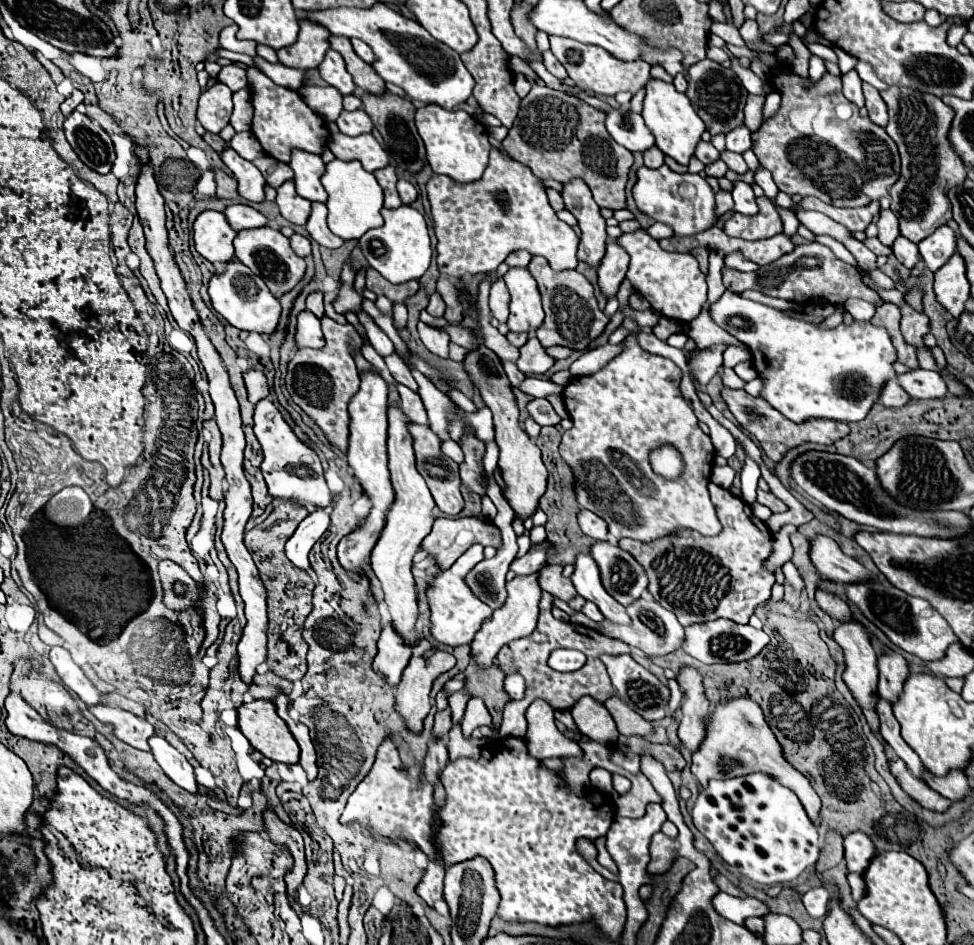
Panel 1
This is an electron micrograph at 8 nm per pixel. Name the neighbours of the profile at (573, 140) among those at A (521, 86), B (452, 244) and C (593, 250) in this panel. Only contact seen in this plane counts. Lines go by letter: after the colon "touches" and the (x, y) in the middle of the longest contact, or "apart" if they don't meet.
A: touches (528, 91)
B: touches (525, 166)
C: touches (588, 188)

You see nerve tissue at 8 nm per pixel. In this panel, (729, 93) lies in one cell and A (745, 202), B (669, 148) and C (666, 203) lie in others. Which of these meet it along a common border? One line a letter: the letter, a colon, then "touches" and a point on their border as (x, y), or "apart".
A: apart
B: touches (694, 110)
C: apart

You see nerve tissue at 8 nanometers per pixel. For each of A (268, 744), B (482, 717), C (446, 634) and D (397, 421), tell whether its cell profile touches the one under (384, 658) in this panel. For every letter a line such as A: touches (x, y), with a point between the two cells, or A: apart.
A: apart
B: apart
C: apart
D: touches (399, 634)

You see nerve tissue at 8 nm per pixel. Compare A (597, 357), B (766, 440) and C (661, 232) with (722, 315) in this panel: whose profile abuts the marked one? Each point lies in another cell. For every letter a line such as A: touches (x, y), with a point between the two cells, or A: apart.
A: apart
B: touches (793, 420)
C: apart

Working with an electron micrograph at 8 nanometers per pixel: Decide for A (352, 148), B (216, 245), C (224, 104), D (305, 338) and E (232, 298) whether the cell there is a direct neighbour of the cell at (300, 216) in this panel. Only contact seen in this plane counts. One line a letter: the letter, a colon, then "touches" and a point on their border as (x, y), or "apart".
A: apart
B: apart
C: apart
D: apart
E: apart

